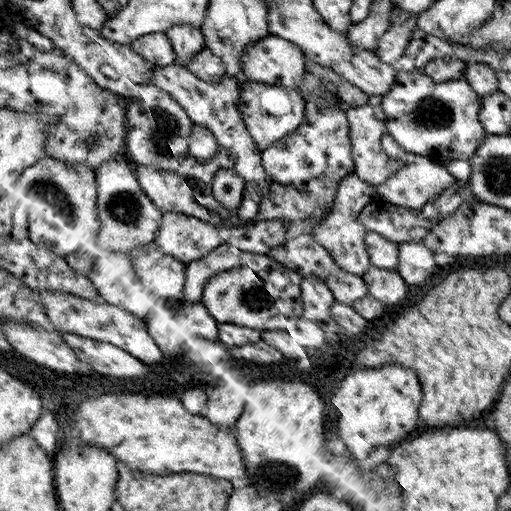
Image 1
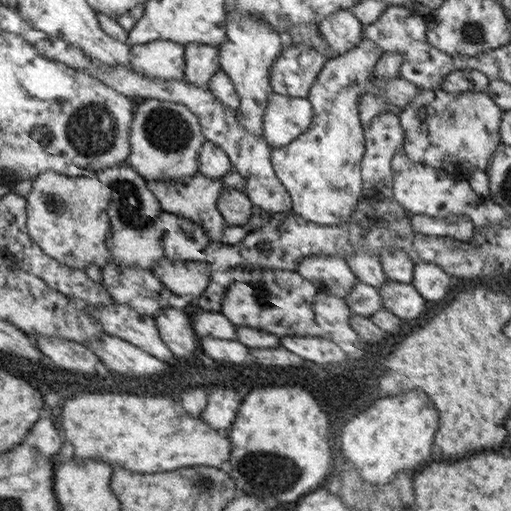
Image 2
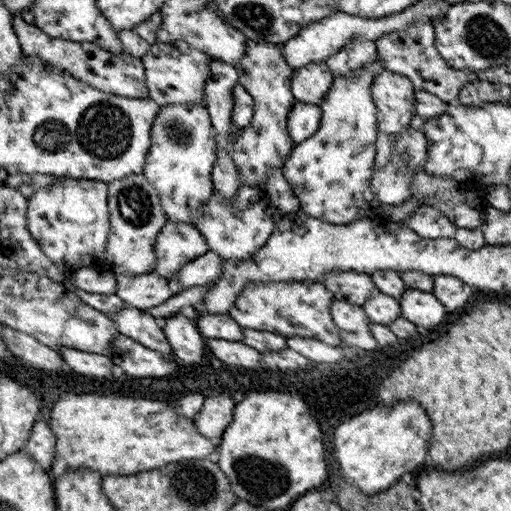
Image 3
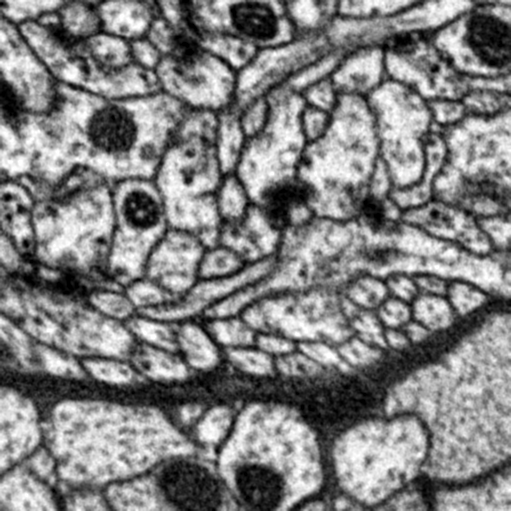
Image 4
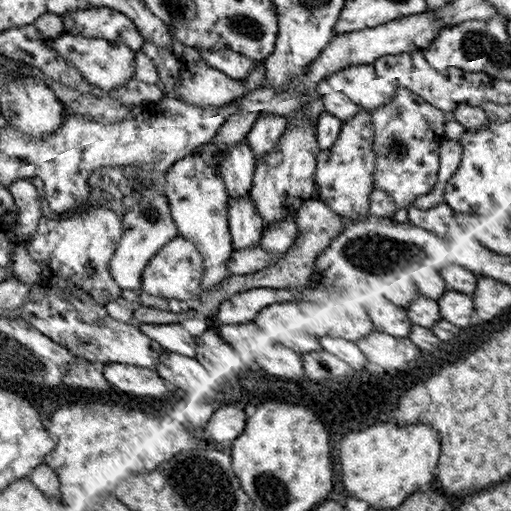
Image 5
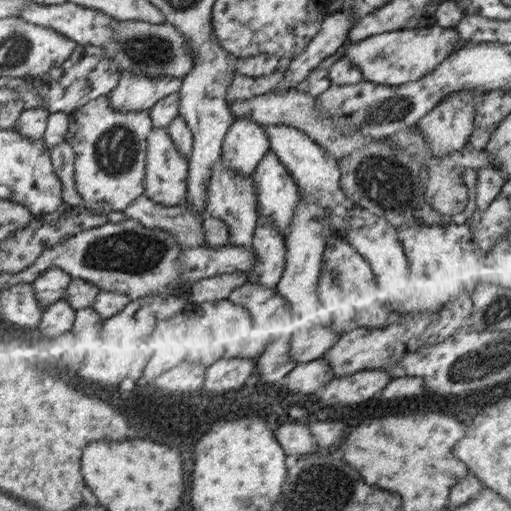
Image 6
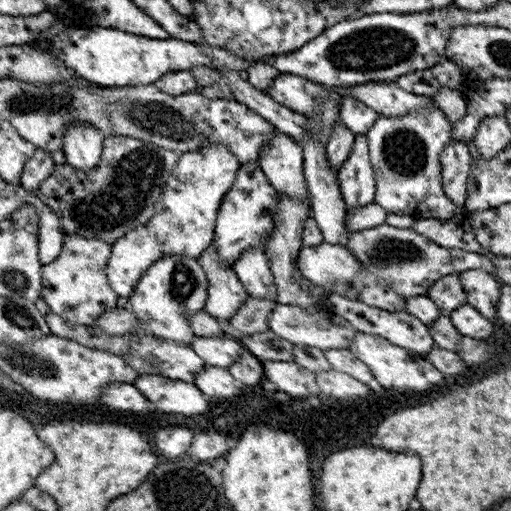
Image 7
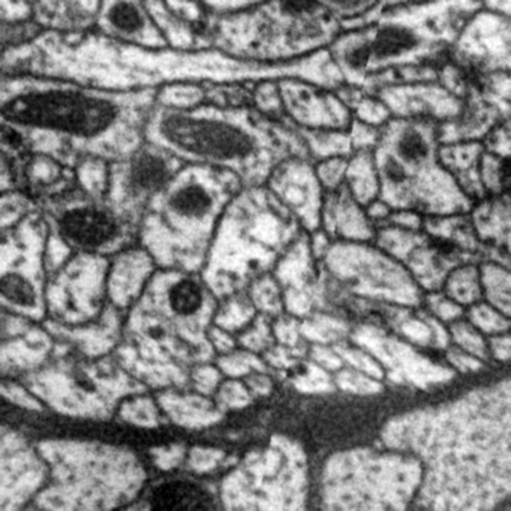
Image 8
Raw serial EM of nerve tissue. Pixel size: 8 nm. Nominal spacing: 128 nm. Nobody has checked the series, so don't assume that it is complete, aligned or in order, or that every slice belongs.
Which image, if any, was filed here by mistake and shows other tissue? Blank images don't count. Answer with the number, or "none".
none

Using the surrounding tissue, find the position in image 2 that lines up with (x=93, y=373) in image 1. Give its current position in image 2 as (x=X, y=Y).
(x=89, y=366)

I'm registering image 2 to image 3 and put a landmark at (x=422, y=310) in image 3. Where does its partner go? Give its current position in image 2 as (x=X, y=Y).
(x=416, y=306)

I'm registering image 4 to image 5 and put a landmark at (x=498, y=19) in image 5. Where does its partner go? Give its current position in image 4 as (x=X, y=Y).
(x=510, y=13)

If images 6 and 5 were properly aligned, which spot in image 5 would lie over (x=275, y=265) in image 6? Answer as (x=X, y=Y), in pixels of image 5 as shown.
(x=243, y=267)

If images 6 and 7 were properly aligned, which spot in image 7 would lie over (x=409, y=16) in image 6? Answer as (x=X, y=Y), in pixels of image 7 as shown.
(x=105, y=17)

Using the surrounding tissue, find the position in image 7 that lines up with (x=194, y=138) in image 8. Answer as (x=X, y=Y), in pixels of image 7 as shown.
(x=196, y=131)

